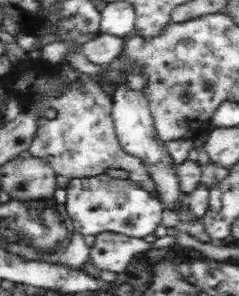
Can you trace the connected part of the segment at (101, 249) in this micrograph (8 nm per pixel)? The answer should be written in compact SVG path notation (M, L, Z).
M98 233L95 235L94 245L90 247L90 259L97 269L109 269L122 277L125 275L125 268L137 253L179 246L181 238L183 237L179 234L167 234L158 237L153 243L148 243L121 233Z

